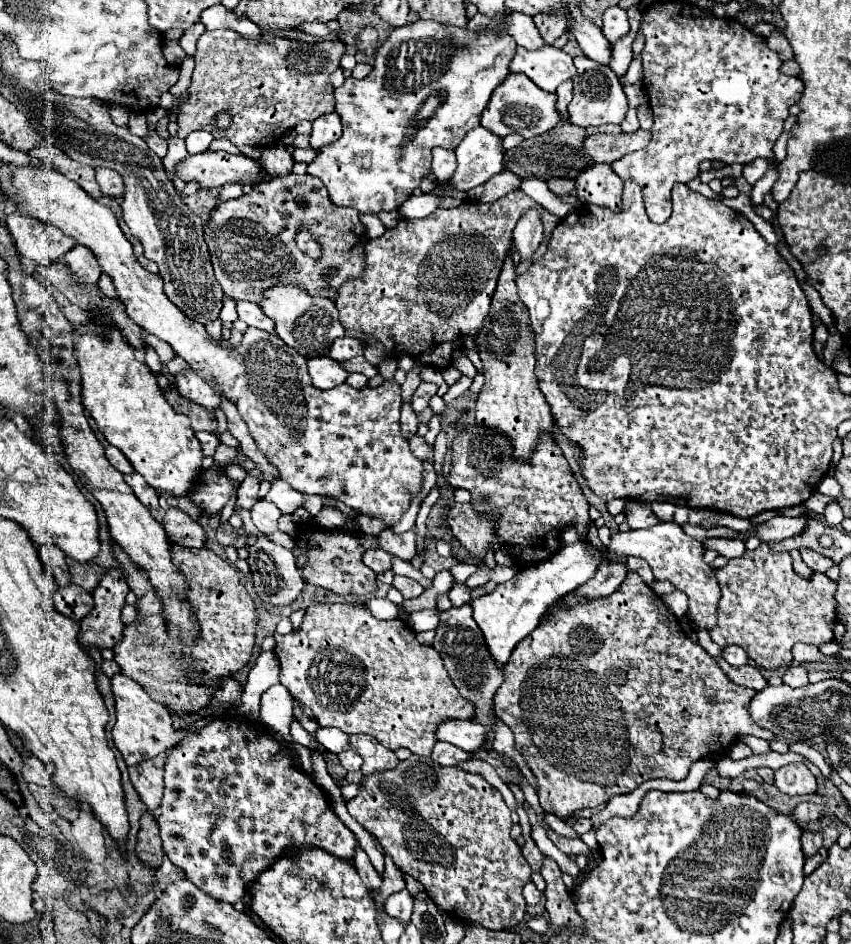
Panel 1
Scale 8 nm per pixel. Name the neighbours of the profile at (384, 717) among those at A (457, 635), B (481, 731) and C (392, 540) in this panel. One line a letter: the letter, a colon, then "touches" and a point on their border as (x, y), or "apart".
A: touches (452, 681)
B: touches (448, 719)
C: apart

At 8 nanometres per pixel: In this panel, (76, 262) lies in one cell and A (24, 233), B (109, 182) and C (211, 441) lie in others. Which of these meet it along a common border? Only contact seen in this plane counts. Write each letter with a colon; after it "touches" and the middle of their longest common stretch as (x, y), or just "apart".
A: touches (68, 251)
B: apart
C: apart

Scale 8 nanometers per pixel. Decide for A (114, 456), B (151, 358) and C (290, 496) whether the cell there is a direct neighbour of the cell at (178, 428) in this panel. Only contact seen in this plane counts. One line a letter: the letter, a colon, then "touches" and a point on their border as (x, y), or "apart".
A: touches (124, 456)
B: touches (148, 367)
C: apart

